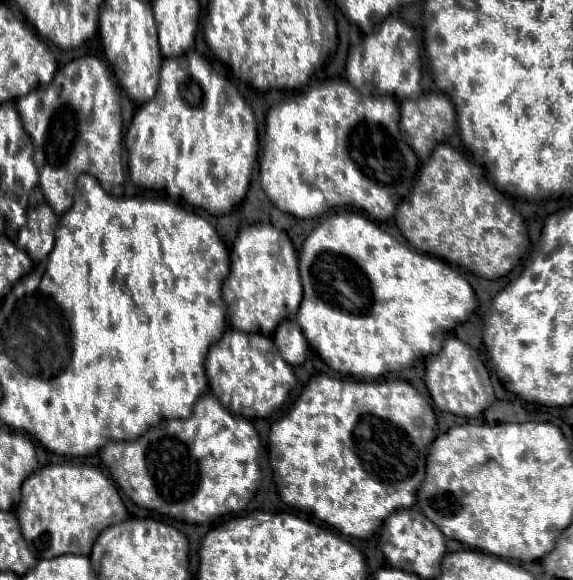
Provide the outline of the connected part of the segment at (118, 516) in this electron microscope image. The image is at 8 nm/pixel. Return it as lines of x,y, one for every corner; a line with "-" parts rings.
69,462
45,465
25,480
21,492
17,518
21,534
37,558
69,552
87,556
101,530
127,520
127,508
117,486
95,466
75,466

